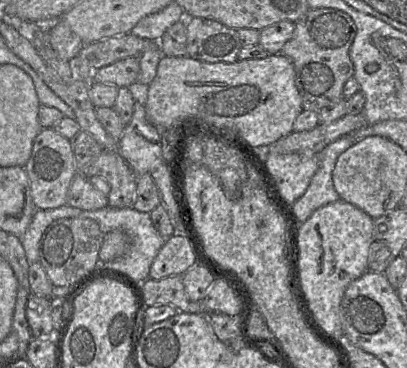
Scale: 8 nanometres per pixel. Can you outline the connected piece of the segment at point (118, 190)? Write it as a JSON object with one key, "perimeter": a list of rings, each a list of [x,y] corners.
{"perimeter":[[[103,151],[88,167],[86,178],[103,177],[110,184],[107,195],[111,207],[133,207],[136,199],[137,175],[120,153]]]}

